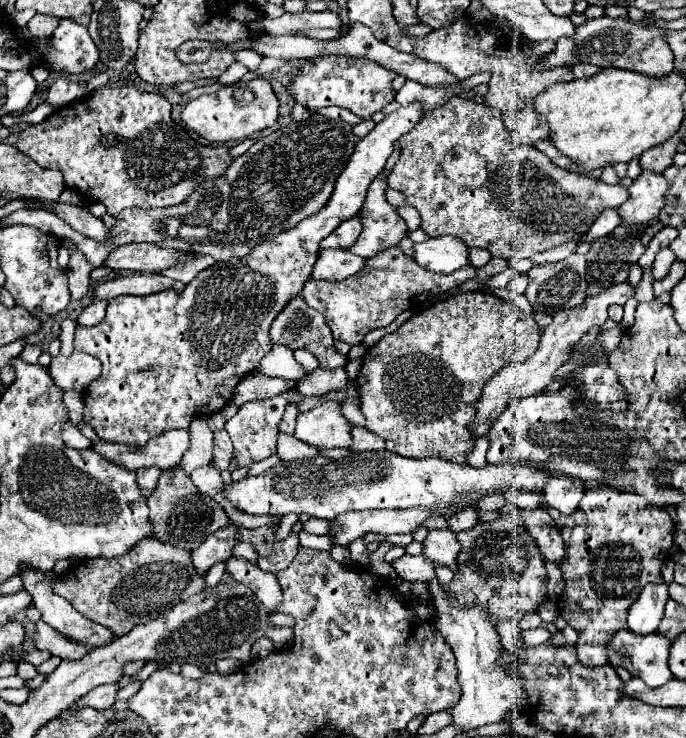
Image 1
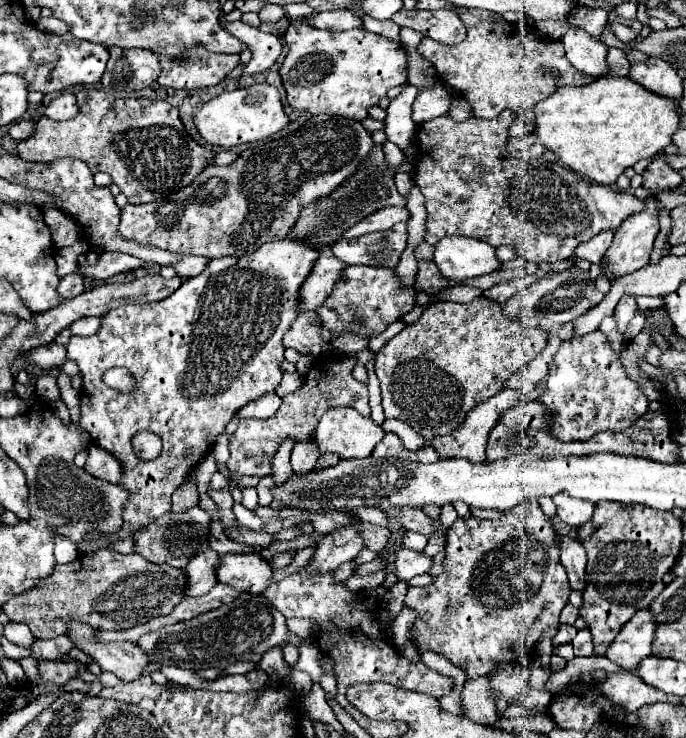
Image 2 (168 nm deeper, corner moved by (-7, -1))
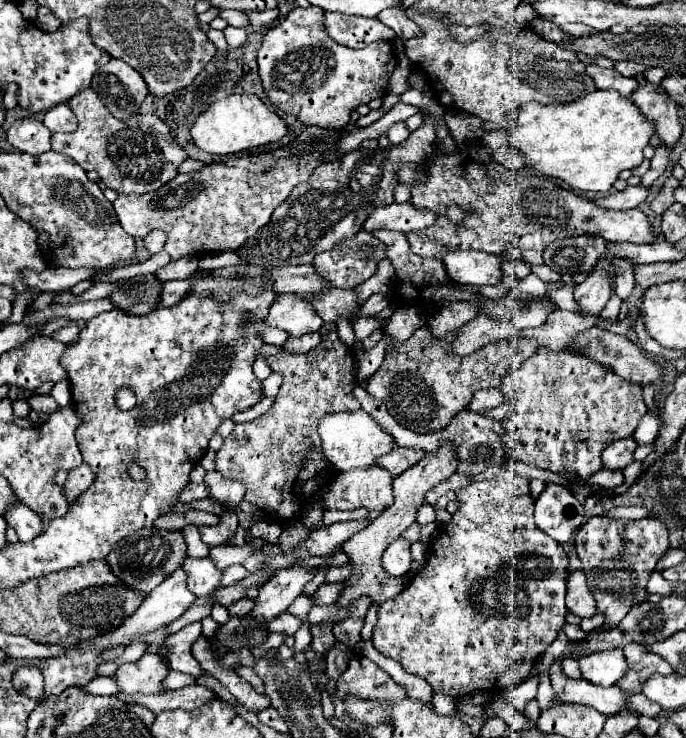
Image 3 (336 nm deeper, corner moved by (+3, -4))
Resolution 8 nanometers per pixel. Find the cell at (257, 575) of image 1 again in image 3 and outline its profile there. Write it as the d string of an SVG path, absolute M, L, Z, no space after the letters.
M186 559L184 565L186 575L188 575L188 589L196 595L196 597L204 597L208 593L214 591L214 587L220 583L222 571L216 569L212 559Z

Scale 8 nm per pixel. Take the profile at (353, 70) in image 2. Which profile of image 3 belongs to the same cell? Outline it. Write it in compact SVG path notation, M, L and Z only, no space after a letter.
M310 5L308 9L294 7L282 21L278 21L264 37L258 49L258 73L262 87L270 103L286 115L294 115L306 127L324 127L324 129L342 129L350 121L350 113L372 99L382 99L388 93L388 79L394 71L397 58L390 41L378 40L364 49L350 49L338 45L328 37L324 29L324 11Z

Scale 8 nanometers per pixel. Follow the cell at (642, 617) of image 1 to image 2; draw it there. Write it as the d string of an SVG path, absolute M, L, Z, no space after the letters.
M640 610L628 620L612 646L608 648L606 658L614 660L626 670L634 670L642 658L652 652L652 638L656 632L656 622L652 618L652 610Z

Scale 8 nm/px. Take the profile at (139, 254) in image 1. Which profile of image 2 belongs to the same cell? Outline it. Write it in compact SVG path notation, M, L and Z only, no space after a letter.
M102 252L100 258L98 258L98 264L92 266L92 268L86 268L86 270L80 270L78 272L82 276L88 276L88 278L96 278L96 280L108 280L120 272L130 272L130 270L136 270L144 264L144 260L136 258L136 256L130 256L130 254L116 254L116 252Z

